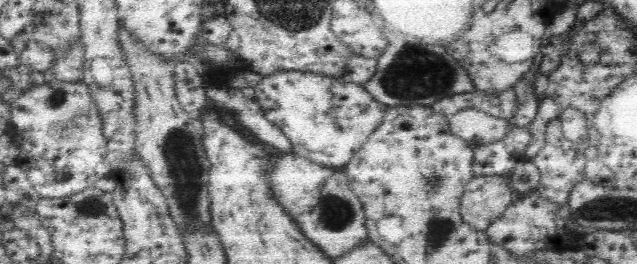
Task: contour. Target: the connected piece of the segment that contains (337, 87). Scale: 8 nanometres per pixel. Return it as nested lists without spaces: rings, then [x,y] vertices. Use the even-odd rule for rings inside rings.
[[[286,70],[264,75],[255,96],[265,116],[291,140],[295,152],[311,162],[344,168],[360,146],[383,122],[387,104],[374,99],[362,81],[308,71]]]

